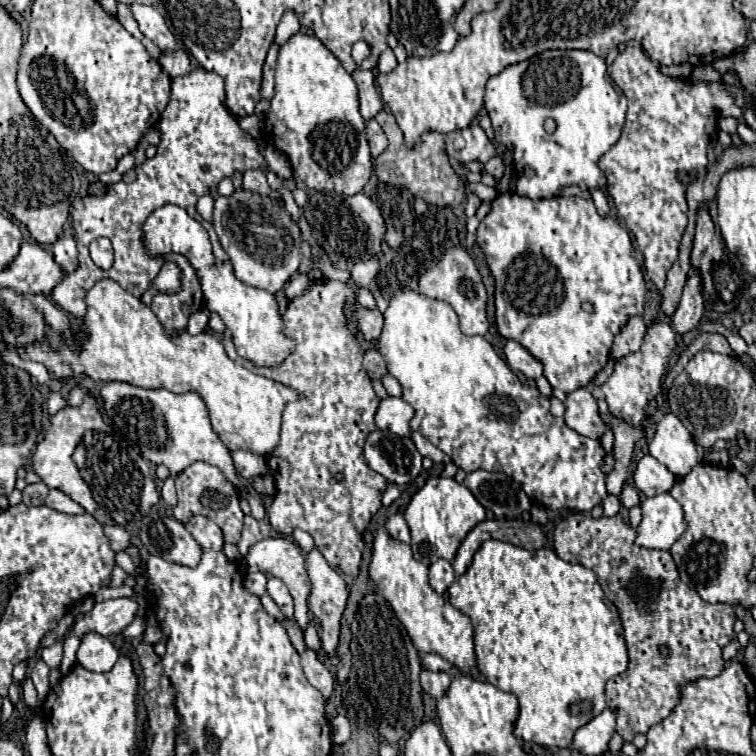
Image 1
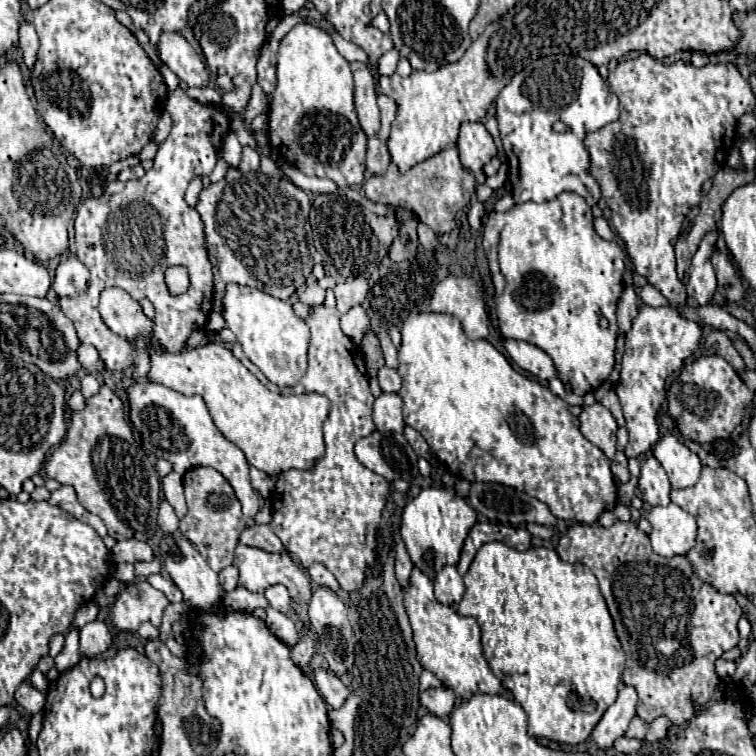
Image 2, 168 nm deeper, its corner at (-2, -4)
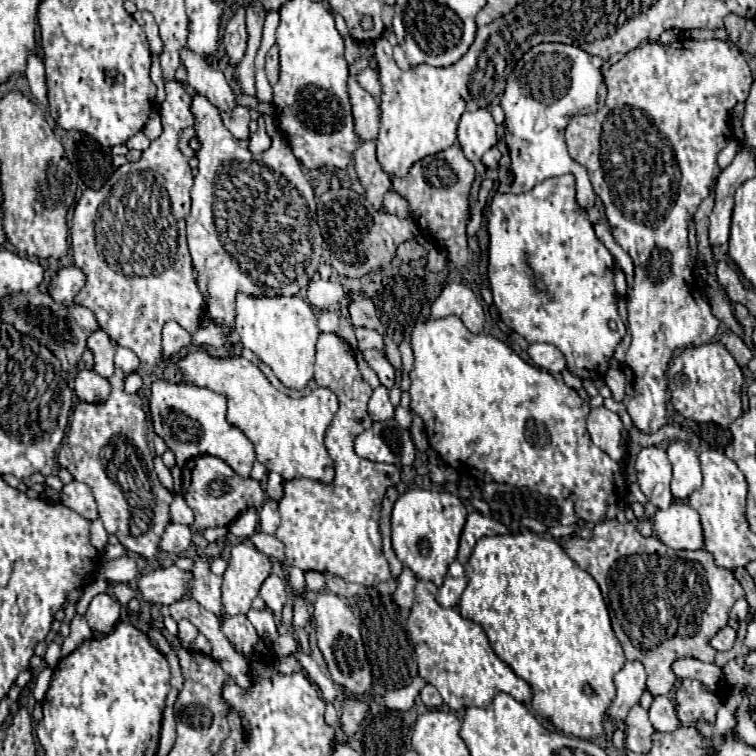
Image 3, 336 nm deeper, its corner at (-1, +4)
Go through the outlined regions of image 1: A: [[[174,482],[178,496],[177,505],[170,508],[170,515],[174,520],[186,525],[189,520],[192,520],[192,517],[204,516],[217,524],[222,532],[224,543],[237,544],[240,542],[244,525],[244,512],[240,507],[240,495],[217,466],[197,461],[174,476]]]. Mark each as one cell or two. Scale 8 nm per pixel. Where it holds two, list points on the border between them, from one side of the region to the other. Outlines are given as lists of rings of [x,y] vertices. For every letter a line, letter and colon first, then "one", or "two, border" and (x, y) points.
A: one

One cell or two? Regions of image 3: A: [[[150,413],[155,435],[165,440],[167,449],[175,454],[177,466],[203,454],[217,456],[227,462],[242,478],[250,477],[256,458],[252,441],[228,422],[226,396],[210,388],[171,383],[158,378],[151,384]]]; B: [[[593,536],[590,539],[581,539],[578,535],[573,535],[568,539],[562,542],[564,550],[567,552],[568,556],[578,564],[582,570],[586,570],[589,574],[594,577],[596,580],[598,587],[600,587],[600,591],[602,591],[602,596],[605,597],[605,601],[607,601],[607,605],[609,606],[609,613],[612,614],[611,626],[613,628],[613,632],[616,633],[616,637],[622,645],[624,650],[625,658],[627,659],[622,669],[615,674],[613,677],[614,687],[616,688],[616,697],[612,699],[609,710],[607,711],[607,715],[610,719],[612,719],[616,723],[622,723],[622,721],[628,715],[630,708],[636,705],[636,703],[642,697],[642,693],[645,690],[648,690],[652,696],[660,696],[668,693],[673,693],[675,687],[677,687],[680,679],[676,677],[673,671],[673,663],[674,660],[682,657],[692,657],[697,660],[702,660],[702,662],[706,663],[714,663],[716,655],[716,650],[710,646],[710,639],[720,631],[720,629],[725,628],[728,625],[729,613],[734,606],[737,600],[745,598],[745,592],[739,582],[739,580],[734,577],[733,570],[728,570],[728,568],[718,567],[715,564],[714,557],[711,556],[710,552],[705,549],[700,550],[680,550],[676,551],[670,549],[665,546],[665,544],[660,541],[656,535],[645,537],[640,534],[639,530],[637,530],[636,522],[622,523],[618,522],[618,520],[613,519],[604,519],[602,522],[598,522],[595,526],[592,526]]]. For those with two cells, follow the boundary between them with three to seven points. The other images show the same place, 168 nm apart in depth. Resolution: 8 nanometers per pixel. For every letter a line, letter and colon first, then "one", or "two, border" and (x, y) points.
A: one
B: two, border (627, 661), (637, 659), (644, 666), (647, 689)

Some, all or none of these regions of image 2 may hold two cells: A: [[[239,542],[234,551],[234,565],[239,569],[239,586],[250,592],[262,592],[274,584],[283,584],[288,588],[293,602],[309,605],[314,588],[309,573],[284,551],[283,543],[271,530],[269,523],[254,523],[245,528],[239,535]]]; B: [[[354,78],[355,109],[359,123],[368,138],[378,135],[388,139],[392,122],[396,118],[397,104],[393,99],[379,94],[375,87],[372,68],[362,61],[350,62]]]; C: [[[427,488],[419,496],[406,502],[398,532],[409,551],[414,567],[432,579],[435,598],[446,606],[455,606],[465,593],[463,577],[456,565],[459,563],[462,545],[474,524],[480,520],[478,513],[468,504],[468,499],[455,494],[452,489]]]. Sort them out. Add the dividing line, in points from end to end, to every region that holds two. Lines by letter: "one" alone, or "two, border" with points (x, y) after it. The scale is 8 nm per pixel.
A: two, border (240, 543), (260, 547), (267, 551), (283, 551)
B: two, border (379, 94), (377, 96), (377, 107), (379, 109), (378, 134)
C: two, border (455, 566), (451, 564), (443, 565), (432, 578)

